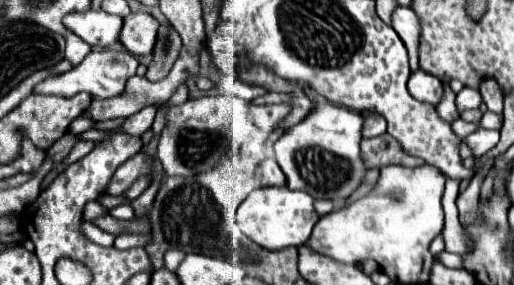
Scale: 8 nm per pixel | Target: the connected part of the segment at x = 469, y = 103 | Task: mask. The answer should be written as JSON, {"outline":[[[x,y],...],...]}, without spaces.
{"outline":[[[463,87],[459,93],[457,93],[457,99],[455,99],[455,105],[457,109],[477,109],[481,105],[481,93],[473,87]]]}

